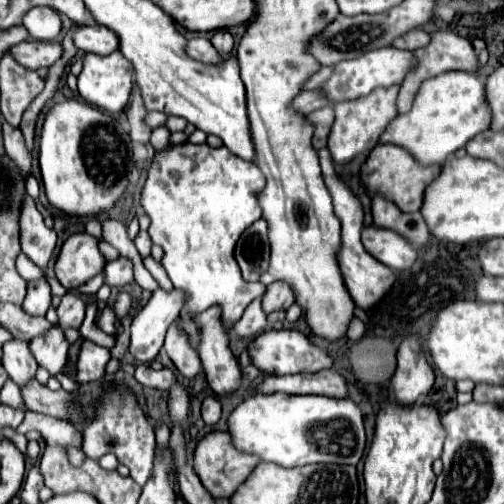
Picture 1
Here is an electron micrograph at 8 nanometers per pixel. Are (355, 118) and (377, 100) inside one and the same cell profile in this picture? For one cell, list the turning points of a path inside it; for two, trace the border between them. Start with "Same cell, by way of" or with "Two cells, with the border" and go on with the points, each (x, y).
Same cell, by way of (364, 106)

